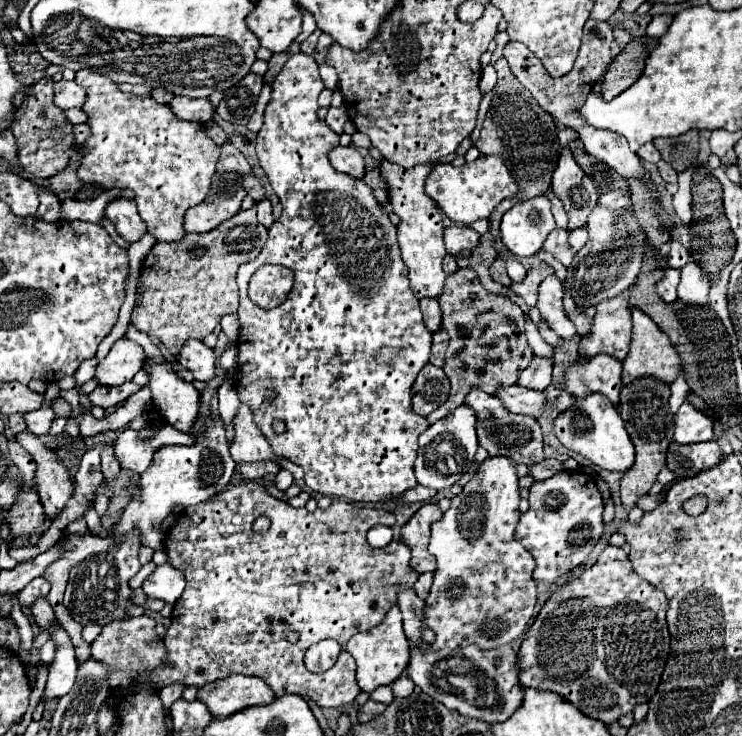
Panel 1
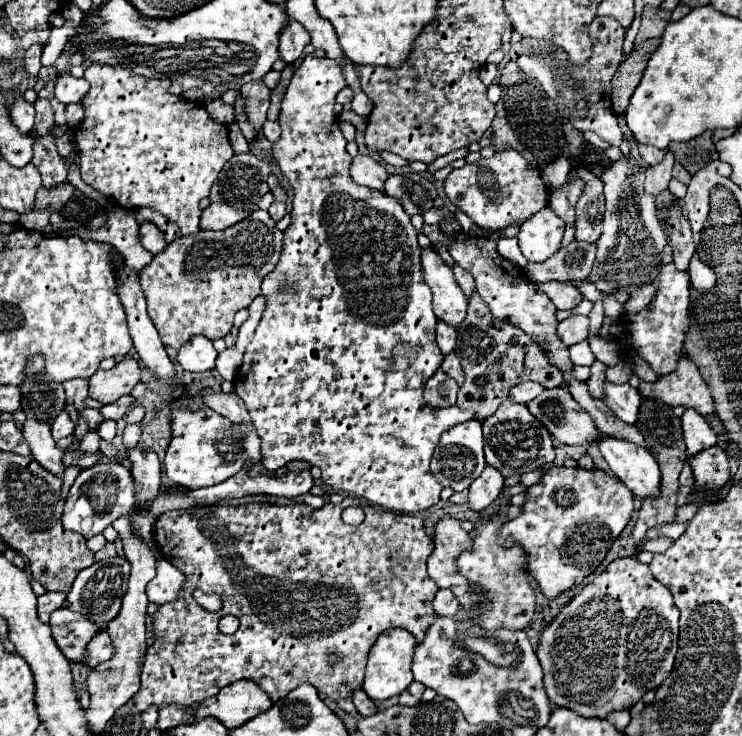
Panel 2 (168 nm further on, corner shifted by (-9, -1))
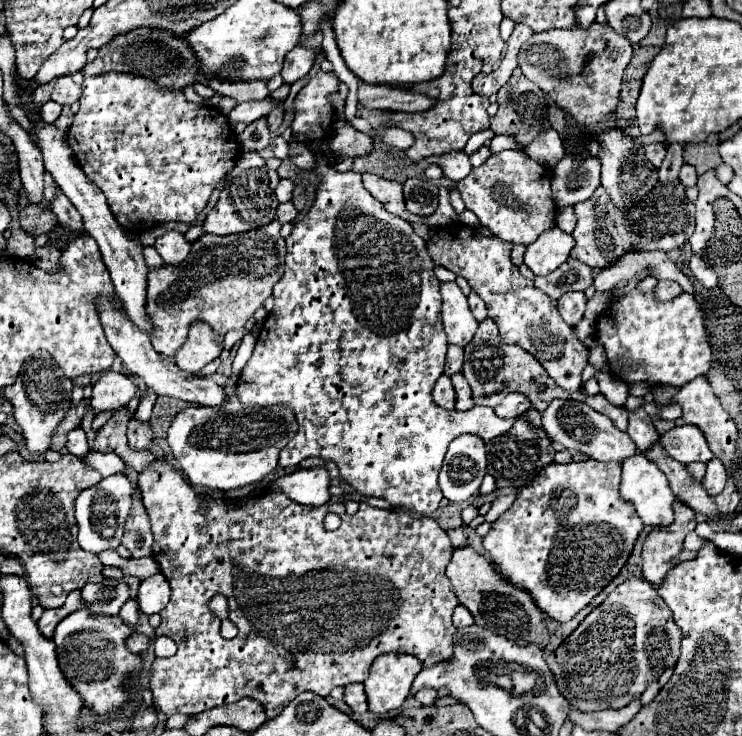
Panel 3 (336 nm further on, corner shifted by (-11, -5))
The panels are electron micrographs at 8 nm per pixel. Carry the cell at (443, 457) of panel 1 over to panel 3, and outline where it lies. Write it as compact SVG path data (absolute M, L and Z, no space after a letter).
M464 434L450 442L440 470L440 488L450 502L466 502L482 484L486 474L486 450L478 436Z

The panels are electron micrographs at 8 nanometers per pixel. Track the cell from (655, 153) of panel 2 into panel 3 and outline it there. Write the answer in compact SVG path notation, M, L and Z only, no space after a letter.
M648 144L646 146L646 156L654 164L654 168L658 168L662 164L664 154L666 154L666 146L664 144Z

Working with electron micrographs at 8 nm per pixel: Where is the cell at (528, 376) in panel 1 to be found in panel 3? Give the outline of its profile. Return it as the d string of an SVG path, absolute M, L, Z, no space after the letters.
M508 394L496 408L496 416L500 418L516 418L516 416L522 416L526 410L530 408L528 404L528 398L526 396L520 396L520 394Z

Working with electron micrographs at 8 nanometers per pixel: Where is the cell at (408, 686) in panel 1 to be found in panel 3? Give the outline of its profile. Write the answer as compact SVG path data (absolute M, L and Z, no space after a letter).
M420 690L416 696L414 696L420 704L424 706L434 706L438 702L438 692L436 690Z

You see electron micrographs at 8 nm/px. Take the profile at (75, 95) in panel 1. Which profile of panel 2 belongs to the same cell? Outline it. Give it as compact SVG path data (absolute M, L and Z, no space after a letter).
M64 74L58 78L56 82L56 98L62 102L62 104L72 104L72 102L78 102L82 100L90 90L90 84L84 80L84 78L74 78L72 74Z

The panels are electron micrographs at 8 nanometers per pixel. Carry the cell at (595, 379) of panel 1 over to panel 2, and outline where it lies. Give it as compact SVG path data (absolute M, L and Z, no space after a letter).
M604 382L604 398L602 402L624 422L634 424L638 416L638 404L640 404L640 394L636 388L632 388L628 382L624 384L614 384L614 382Z

